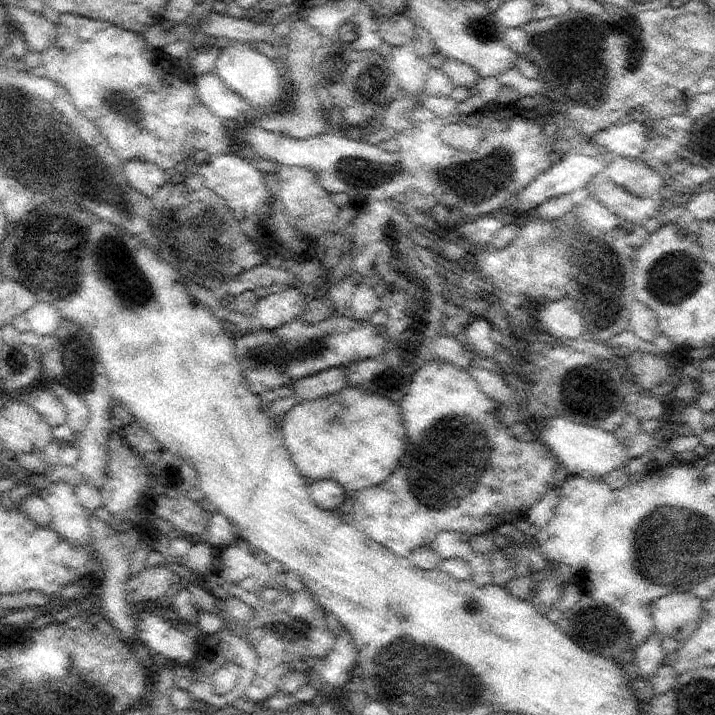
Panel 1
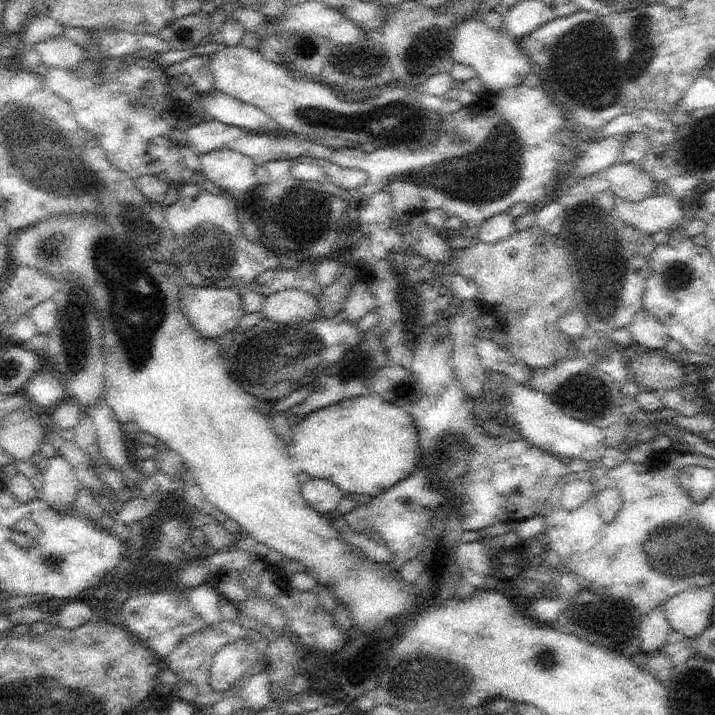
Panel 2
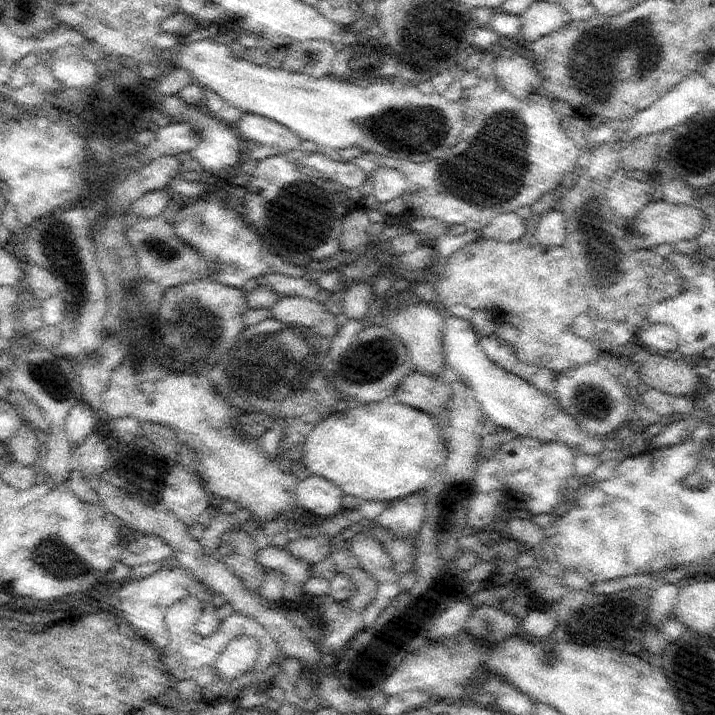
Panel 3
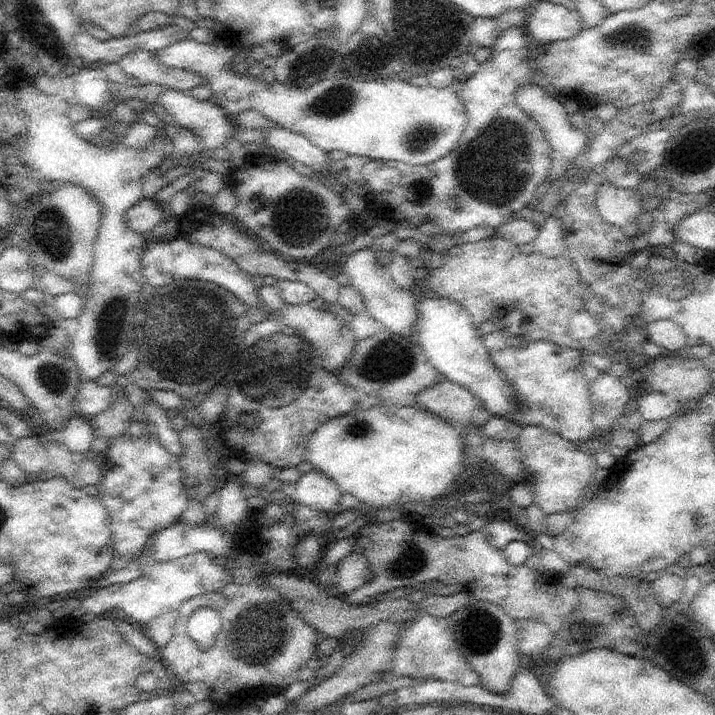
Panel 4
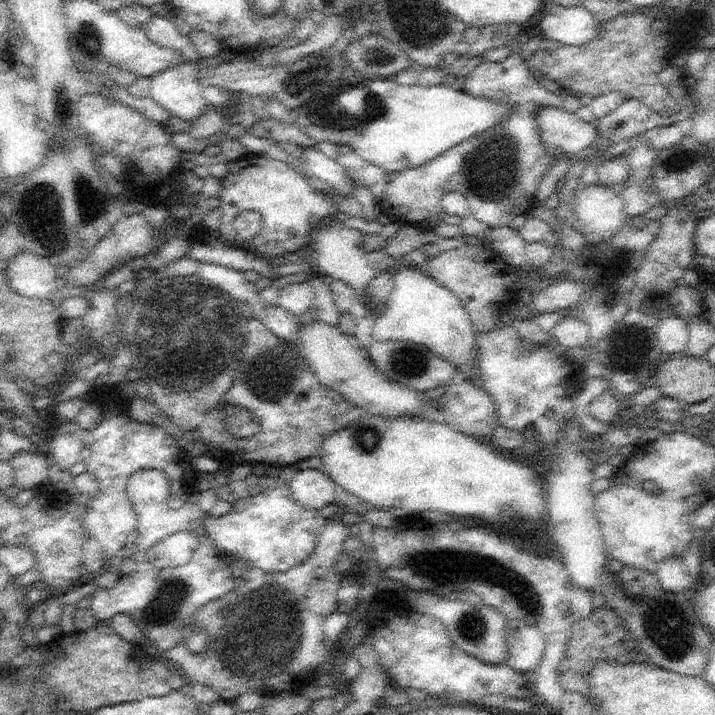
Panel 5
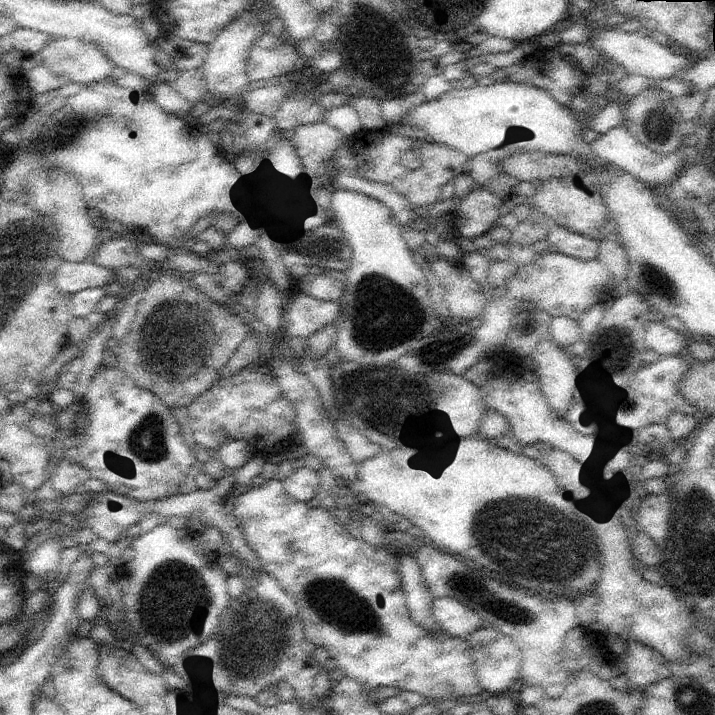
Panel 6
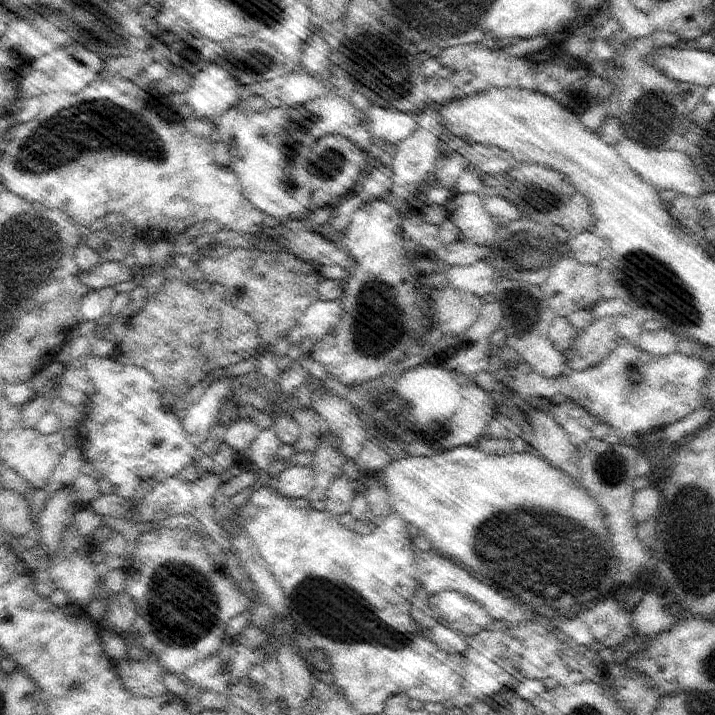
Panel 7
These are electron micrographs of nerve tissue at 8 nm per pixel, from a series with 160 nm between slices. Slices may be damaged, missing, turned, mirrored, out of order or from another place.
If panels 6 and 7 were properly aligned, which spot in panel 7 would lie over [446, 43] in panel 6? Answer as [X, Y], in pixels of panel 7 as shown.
[446, 43]

